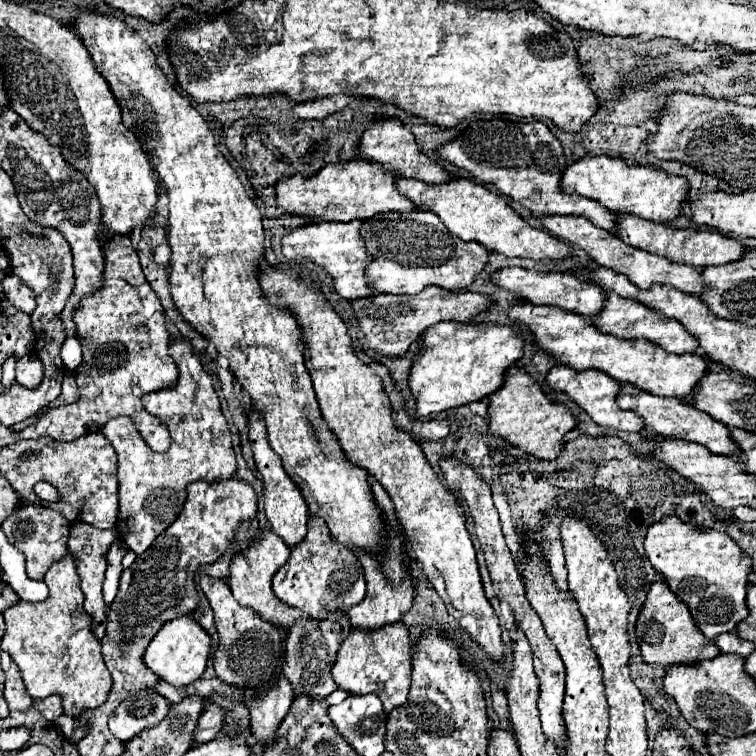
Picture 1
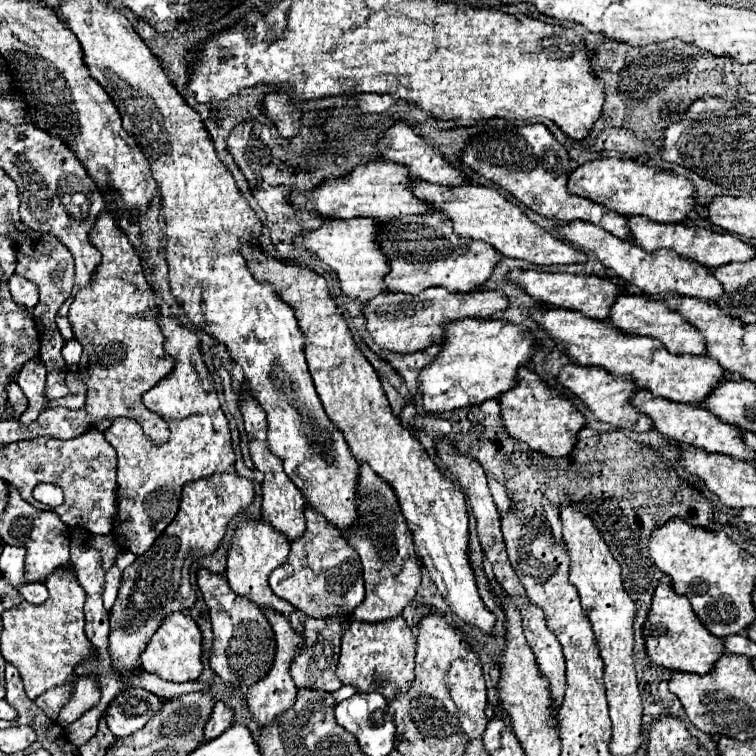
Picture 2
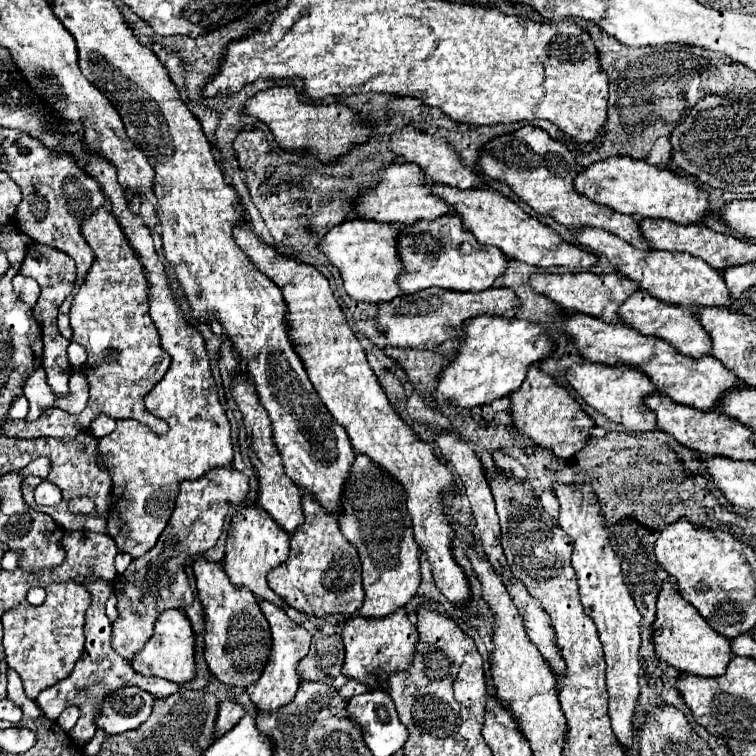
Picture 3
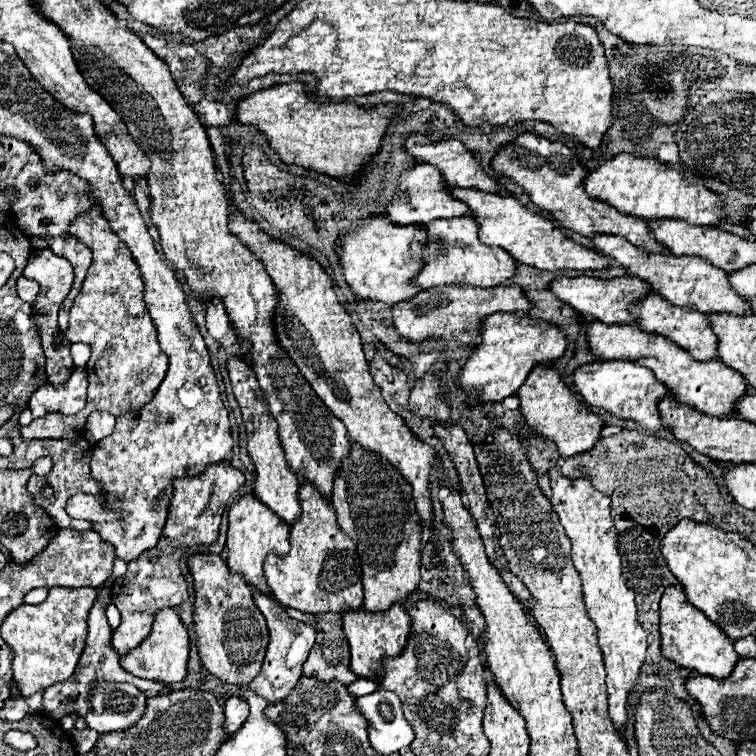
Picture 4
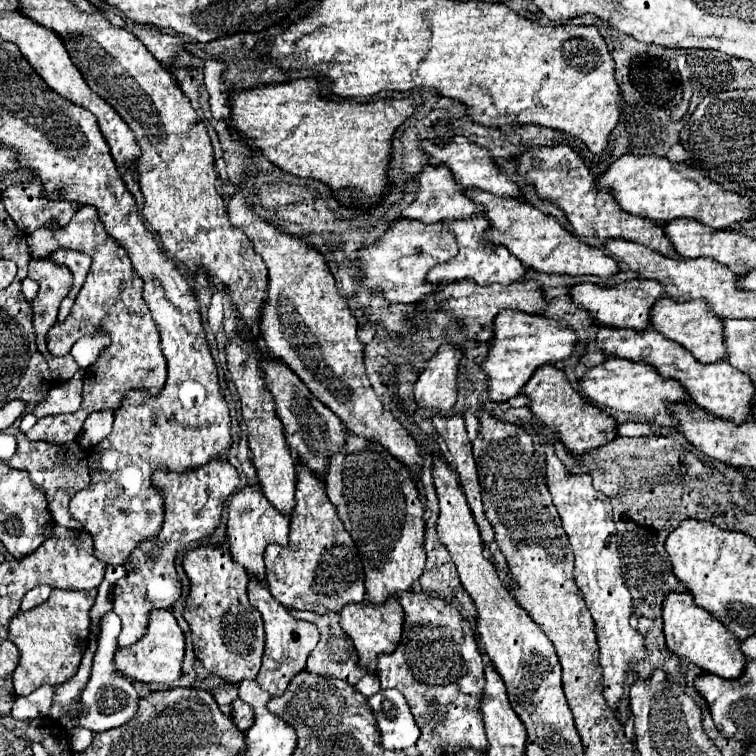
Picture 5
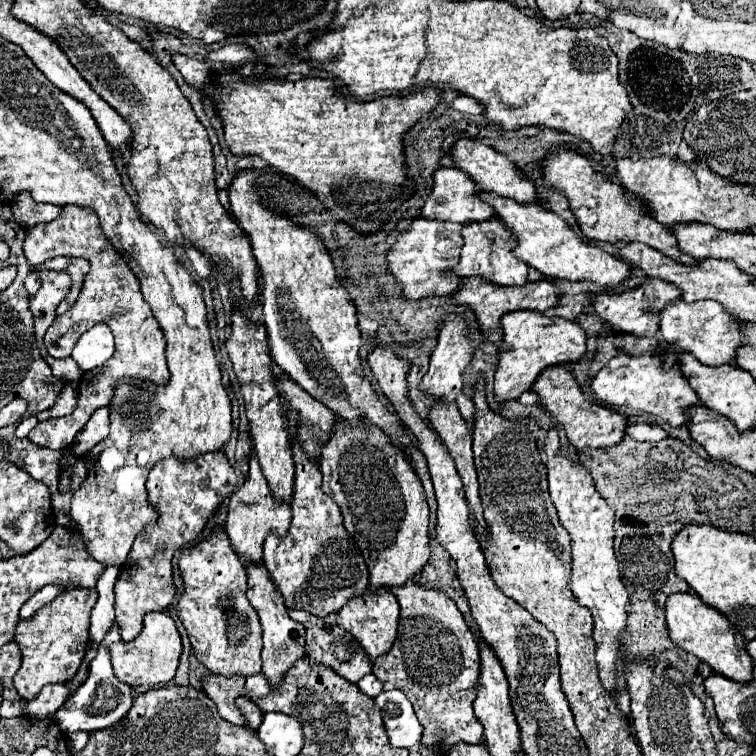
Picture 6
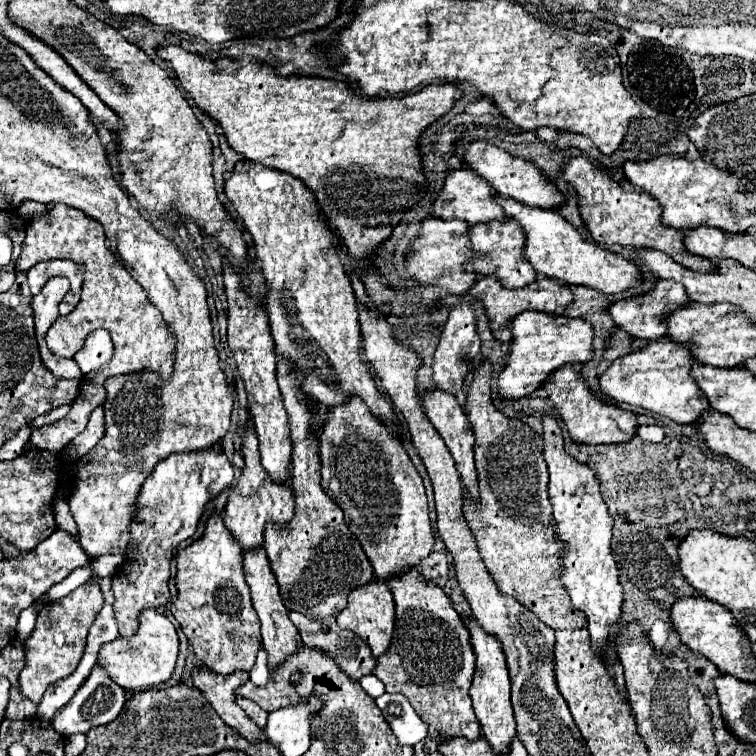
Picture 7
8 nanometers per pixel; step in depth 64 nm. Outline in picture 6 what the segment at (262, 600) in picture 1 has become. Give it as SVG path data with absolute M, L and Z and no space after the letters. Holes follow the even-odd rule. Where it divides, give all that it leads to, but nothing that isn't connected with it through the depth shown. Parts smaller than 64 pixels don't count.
M252 452L250 454L250 474L248 474L246 482L230 496L230 504L228 504L226 534L230 538L232 548L236 550L236 554L242 560L252 562L252 564L260 564L262 562L262 544L264 544L266 536L274 534L274 536L282 538L290 528L290 518L292 518L290 506L276 504L276 500L272 500L272 492L268 492L268 484L264 480L258 460Z

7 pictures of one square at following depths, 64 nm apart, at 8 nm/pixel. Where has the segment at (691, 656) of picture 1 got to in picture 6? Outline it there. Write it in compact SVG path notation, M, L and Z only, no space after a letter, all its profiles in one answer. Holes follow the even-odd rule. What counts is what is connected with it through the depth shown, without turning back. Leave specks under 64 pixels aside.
M678 592L666 600L666 626L670 640L688 654L694 654L698 660L706 662L716 674L722 674L730 680L748 682L752 674L752 658L748 656L744 644L746 640L738 634L734 626L730 626L724 614L714 612L714 608L700 602L700 598L692 592Z

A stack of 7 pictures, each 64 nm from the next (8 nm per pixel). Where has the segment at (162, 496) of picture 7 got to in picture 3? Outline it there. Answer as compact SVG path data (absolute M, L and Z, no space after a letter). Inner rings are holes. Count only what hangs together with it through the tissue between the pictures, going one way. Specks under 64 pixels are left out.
M214 468L206 476L194 482L186 480L180 486L176 500L178 504L156 546L148 554L134 558L126 572L114 580L114 590L118 596L118 618L112 624L112 648L116 654L120 654L124 660L132 660L154 634L154 624L164 610L184 610L192 604L194 594L184 572L184 562L188 562L190 556L198 556L214 548L222 534L226 516L236 506L246 504L248 490L248 476L234 468Z

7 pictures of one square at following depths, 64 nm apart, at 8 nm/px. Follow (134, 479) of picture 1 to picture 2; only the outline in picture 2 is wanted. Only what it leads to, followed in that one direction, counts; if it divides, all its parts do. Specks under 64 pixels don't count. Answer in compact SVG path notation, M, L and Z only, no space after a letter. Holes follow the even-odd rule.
M160 316L160 326L166 336L164 348L174 358L176 366L172 374L146 392L142 400L148 410L166 420L170 428L168 444L160 448L154 446L132 418L114 418L112 426L104 430L106 440L118 452L118 512L114 516L112 536L122 550L130 550L136 556L144 554L174 520L186 482L208 478L216 472L234 472L230 426L220 410L214 378L202 362L196 334L170 316Z

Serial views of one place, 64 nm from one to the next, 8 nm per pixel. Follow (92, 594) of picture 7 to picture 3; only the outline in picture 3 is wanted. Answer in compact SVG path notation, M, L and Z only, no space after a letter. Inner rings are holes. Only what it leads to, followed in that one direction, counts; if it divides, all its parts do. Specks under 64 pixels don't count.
M66 580L66 582L52 582L48 586L48 596L46 602L40 606L32 606L32 604L18 604L16 608L10 608L8 612L4 612L2 616L2 624L4 624L4 654L6 654L6 662L12 670L16 670L24 682L24 692L28 698L34 700L34 696L38 696L42 690L50 688L52 684L64 680L70 676L76 660L84 654L84 612L88 606L88 592L84 586L78 586L78 582L74 580Z

